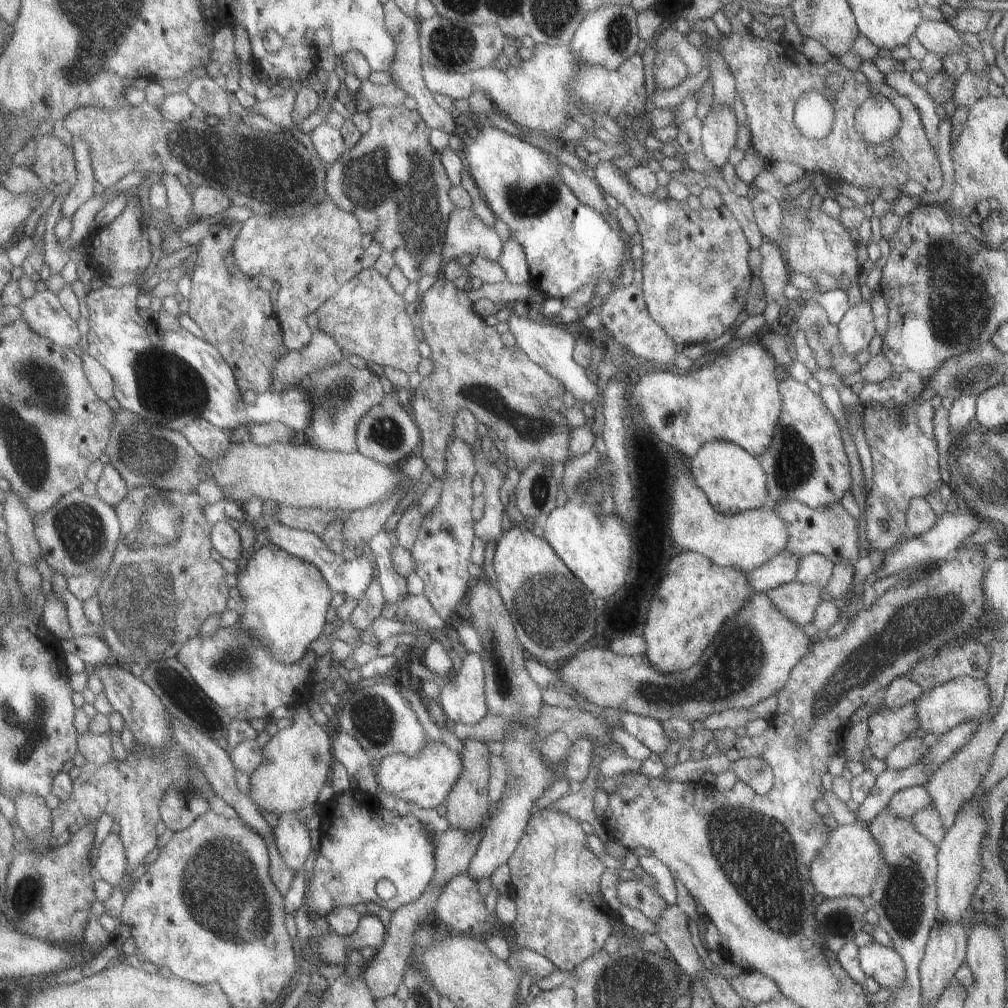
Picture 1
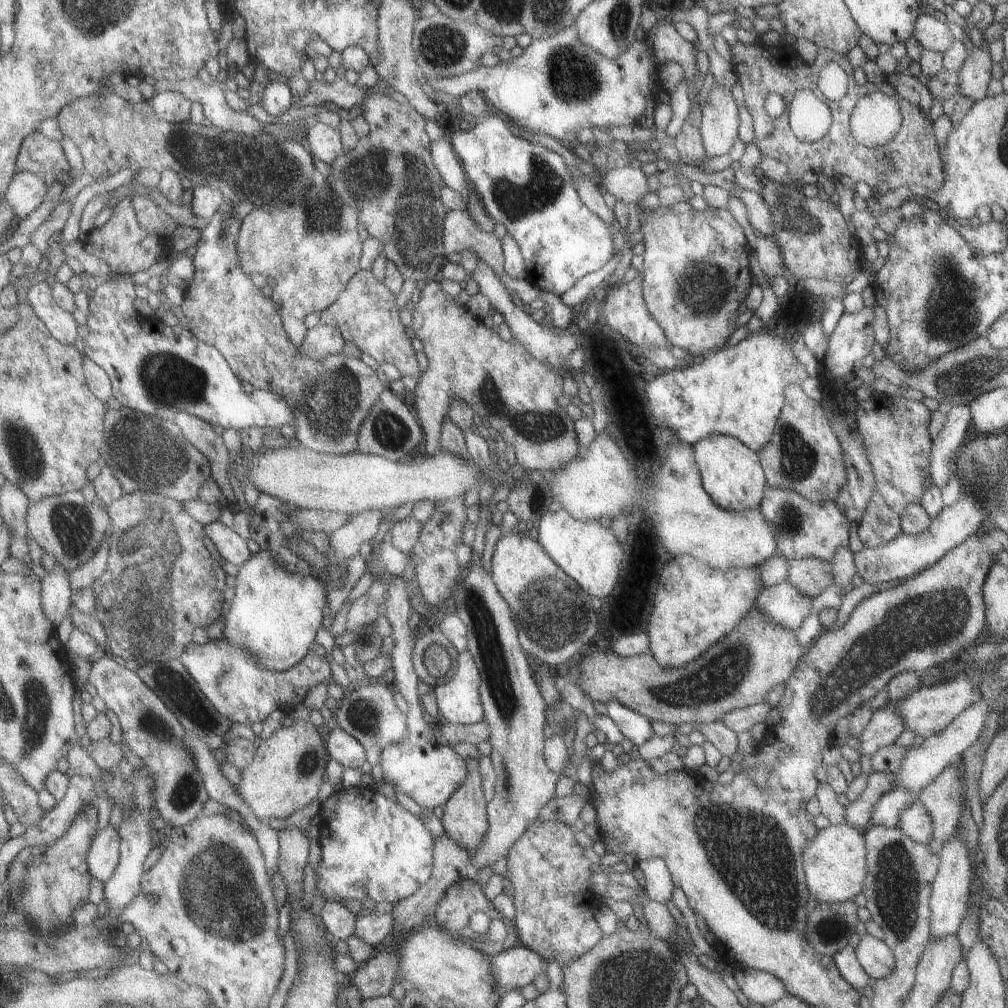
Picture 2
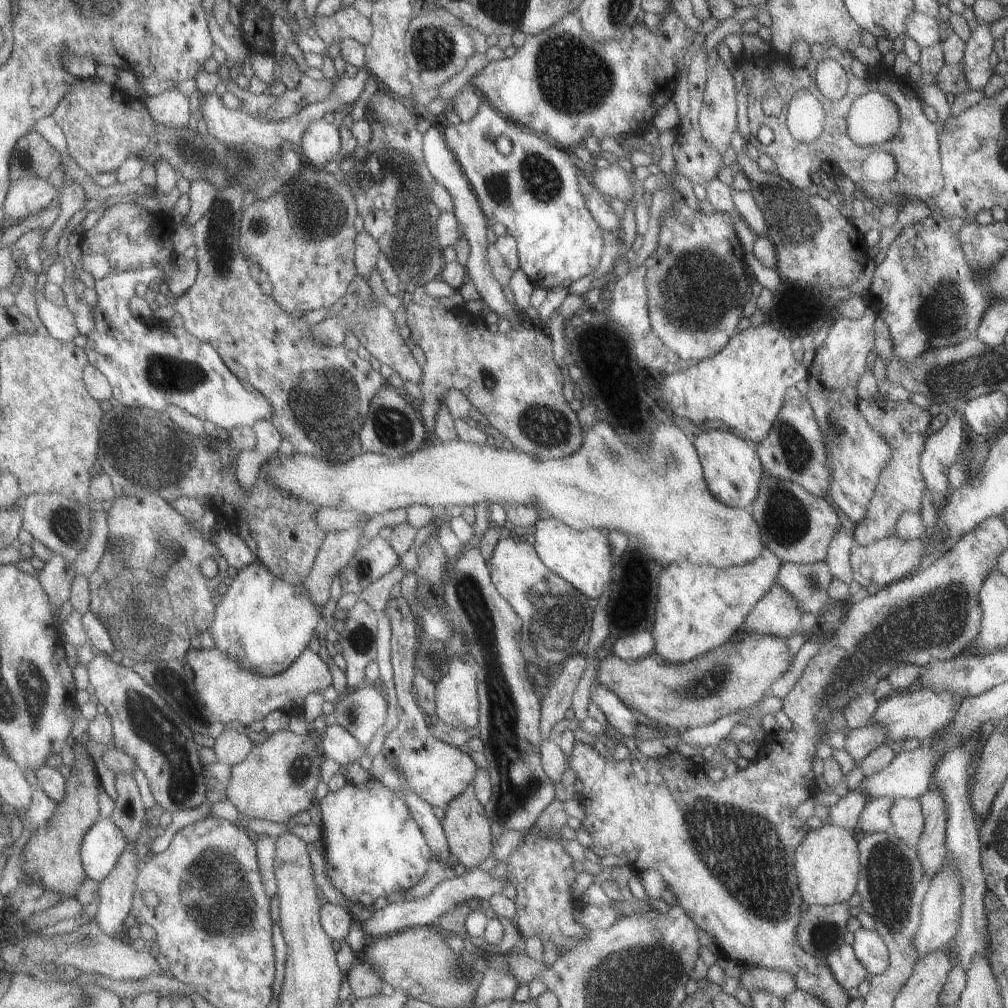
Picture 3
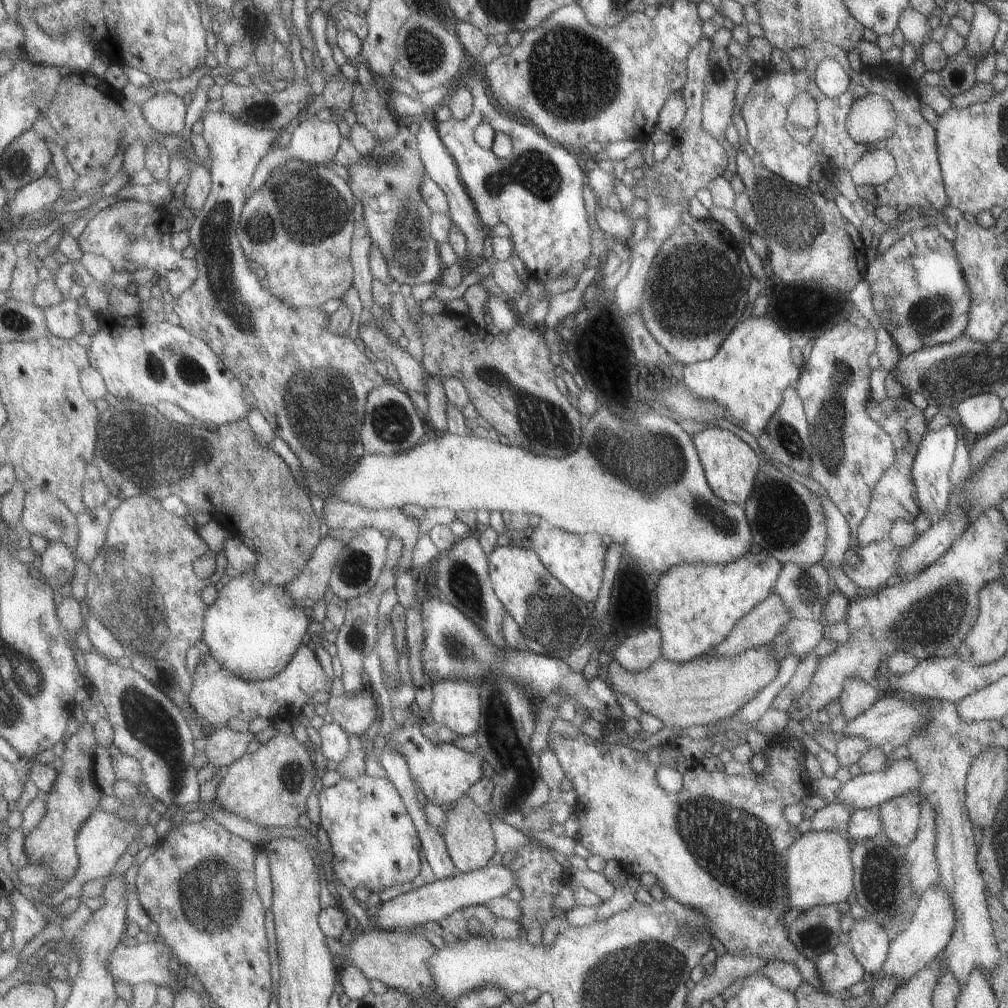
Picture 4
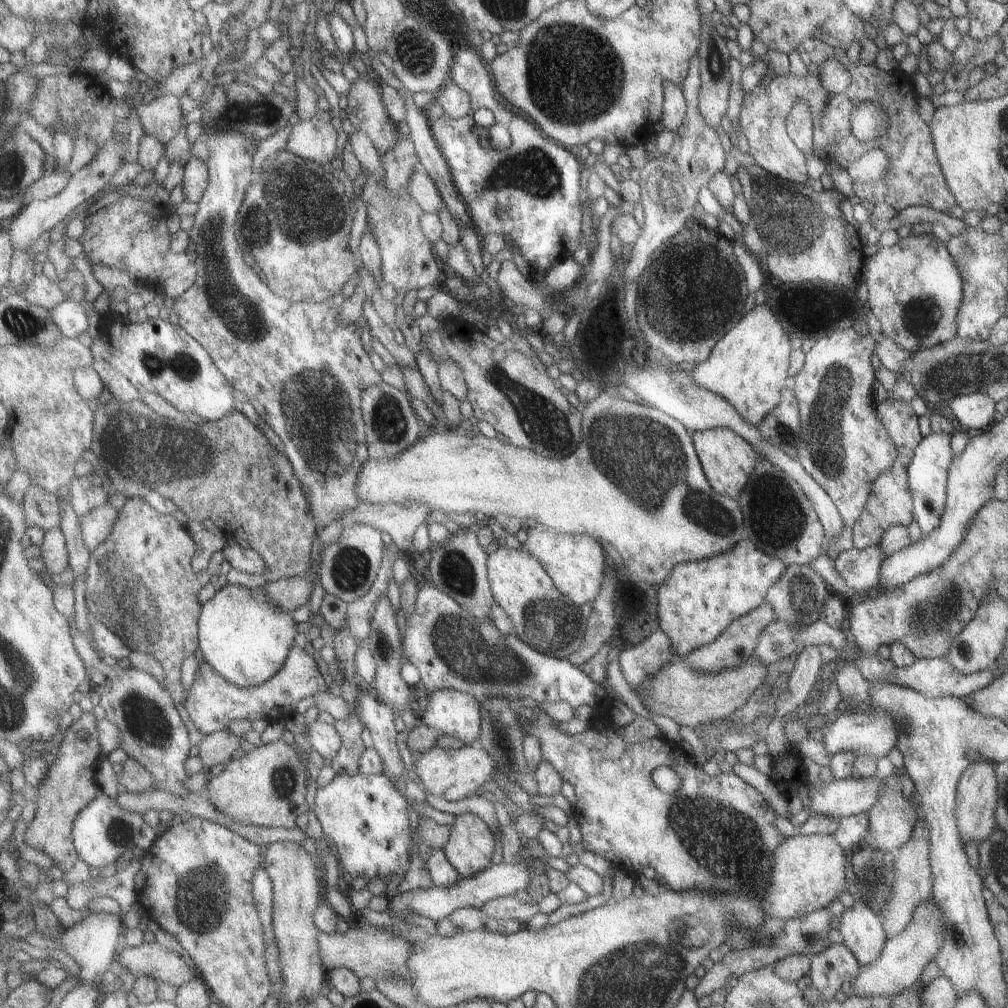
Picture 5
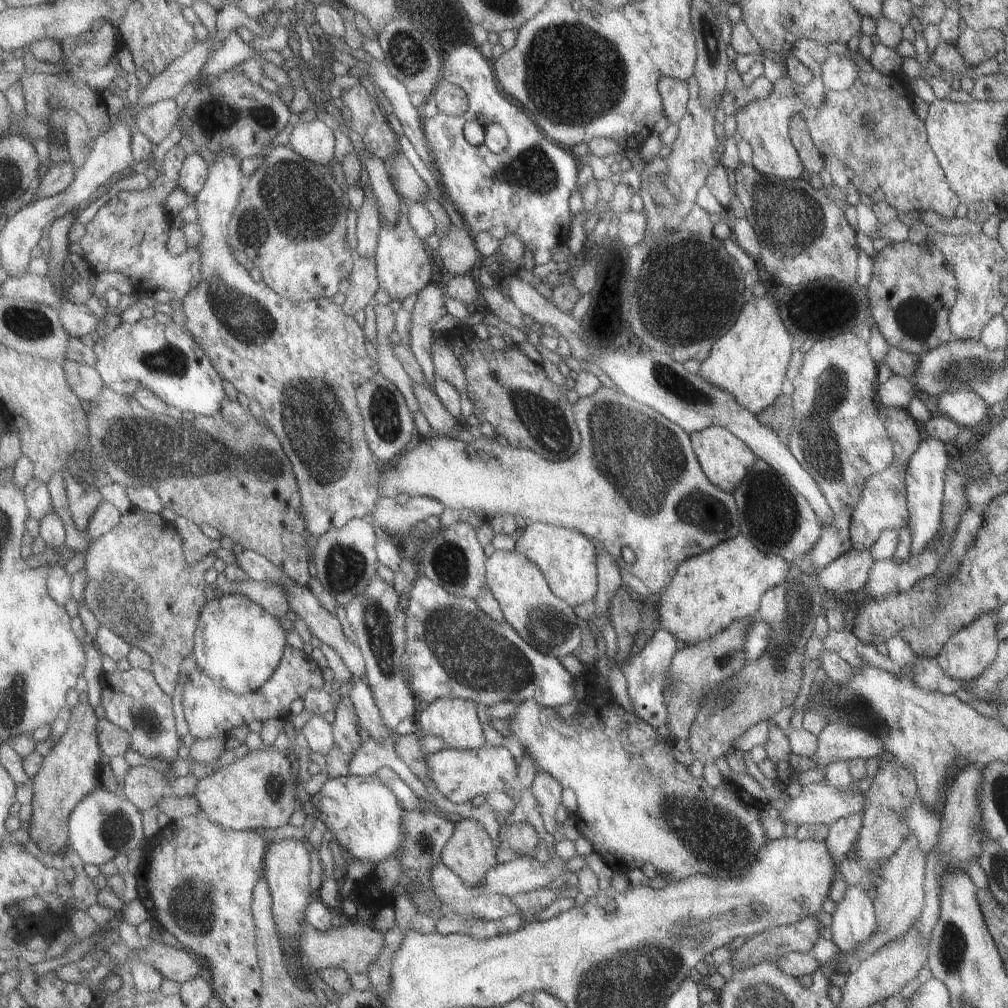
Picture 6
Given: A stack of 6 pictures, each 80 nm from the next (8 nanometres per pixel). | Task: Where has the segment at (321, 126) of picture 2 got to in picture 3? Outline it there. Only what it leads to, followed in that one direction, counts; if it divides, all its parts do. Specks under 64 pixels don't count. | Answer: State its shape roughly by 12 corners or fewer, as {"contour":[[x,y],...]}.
{"contour":[[308,126],[298,145],[307,163],[323,167],[342,150],[340,126]]}

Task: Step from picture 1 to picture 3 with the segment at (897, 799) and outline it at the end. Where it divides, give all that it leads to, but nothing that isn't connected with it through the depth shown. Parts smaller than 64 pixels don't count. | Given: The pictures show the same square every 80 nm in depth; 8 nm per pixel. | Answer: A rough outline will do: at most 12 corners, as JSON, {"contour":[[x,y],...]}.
{"contour":[[893,797],[871,799],[860,812],[857,837],[890,828]]}

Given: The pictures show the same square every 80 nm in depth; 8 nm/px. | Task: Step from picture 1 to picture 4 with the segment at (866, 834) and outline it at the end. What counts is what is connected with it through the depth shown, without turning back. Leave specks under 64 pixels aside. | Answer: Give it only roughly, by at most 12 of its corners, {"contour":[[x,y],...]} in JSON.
{"contour":[[807,831],[784,852],[790,909],[852,897],[852,843]]}

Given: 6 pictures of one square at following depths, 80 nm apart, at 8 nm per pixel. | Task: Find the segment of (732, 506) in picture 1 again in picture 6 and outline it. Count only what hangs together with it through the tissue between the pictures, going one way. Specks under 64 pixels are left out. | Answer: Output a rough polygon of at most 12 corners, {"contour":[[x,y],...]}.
{"contour":[[717,425],[689,434],[703,474],[731,493],[756,456]]}

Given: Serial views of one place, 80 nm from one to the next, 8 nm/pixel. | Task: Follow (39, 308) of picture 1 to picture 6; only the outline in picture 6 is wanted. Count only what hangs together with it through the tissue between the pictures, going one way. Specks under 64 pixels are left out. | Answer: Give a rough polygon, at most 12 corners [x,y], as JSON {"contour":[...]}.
{"contour":[[65,300],[58,309],[65,330],[80,337],[100,319],[85,304]]}

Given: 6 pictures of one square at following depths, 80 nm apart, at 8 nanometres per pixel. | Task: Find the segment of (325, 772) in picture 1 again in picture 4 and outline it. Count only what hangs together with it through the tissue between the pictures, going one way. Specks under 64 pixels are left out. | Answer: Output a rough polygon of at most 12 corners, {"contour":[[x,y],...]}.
{"contour":[[277,733],[223,769],[216,798],[261,826],[299,826],[317,770]]}

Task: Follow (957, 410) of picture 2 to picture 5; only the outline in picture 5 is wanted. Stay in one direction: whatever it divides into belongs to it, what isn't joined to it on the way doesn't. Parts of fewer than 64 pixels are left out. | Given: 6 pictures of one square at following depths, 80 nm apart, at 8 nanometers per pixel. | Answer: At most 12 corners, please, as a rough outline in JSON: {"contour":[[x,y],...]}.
{"contour":[[952,435],[921,437],[906,468],[920,537],[946,499]]}

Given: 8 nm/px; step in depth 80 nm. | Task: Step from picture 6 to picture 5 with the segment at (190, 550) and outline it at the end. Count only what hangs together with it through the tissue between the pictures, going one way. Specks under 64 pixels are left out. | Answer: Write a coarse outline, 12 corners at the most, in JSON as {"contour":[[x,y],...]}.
{"contour":[[203,523],[184,525],[198,544],[192,560],[203,572],[213,555],[227,546],[225,532],[209,531]]}

